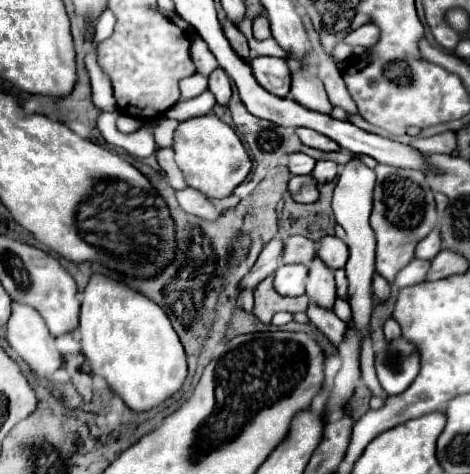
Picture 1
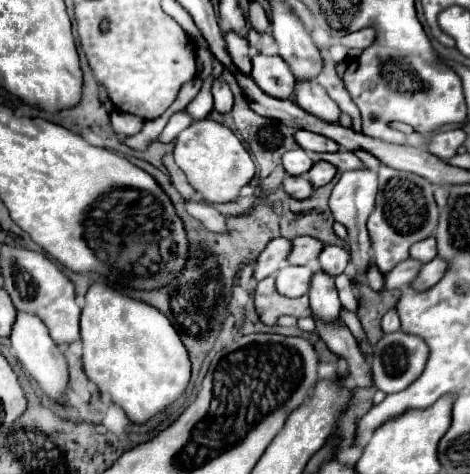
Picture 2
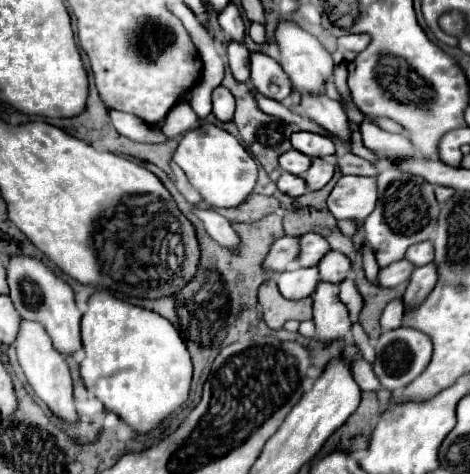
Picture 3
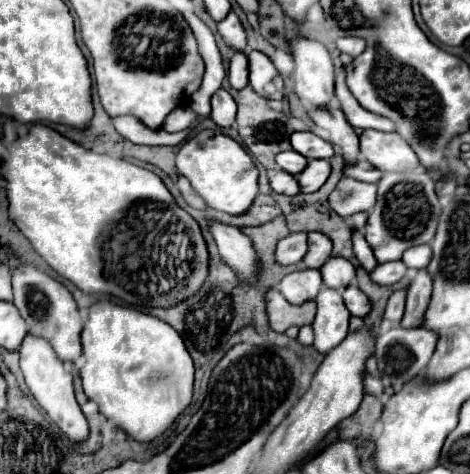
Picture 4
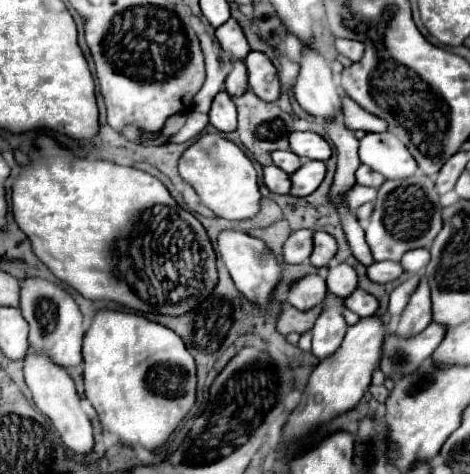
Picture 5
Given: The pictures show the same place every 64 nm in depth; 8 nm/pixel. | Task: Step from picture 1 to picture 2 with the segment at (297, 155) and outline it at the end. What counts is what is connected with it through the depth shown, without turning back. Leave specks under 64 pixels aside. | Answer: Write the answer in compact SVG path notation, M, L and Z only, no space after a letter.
M290 150L282 156L282 164L284 164L284 170L292 176L300 176L300 174L306 174L310 168L312 168L312 160L308 158L308 154L304 150Z

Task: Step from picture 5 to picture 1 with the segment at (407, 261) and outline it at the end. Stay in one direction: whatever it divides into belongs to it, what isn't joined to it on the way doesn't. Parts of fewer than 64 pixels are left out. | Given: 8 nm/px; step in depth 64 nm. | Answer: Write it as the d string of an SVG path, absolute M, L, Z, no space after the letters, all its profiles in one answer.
M432 230L424 240L418 242L414 256L422 258L422 260L432 260L438 252L440 252L440 232Z

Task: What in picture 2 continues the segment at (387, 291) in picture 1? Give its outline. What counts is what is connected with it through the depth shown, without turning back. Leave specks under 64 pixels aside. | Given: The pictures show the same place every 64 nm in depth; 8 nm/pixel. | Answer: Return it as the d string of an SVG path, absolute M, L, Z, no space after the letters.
M372 262L368 266L368 272L366 272L366 282L370 288L374 290L384 290L384 280L382 280L382 272L376 268L376 264Z

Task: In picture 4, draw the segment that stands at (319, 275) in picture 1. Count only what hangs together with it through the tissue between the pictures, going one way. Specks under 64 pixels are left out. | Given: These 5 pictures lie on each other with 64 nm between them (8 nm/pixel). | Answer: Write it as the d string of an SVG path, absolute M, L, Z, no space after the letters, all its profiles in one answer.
M330 288L320 290L316 304L318 304L318 312L316 312L316 320L312 322L314 348L320 354L328 354L348 336L350 312L344 306L342 294Z

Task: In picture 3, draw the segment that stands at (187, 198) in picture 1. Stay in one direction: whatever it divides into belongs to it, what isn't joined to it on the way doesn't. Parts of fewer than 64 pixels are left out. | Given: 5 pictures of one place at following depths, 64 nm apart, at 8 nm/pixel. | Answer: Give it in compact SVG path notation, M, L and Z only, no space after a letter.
M204 206L194 208L194 214L204 222L204 228L212 236L212 240L216 240L218 244L224 244L224 248L236 248L236 244L240 244L240 236L236 236L236 230L224 216Z

